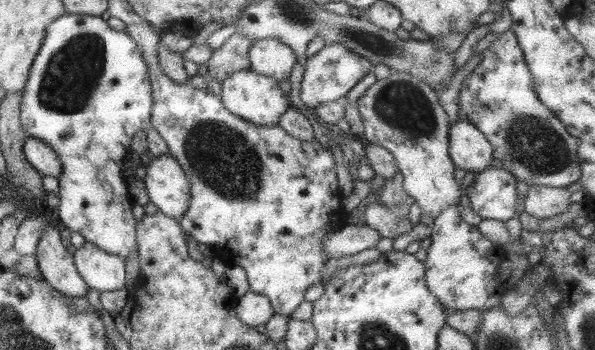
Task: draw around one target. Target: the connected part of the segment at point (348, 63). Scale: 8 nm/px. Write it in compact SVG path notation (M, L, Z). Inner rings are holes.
M326 44L316 55L306 60L301 81L301 100L309 112L319 104L344 101L351 88L370 72L371 66L372 62L343 44Z

